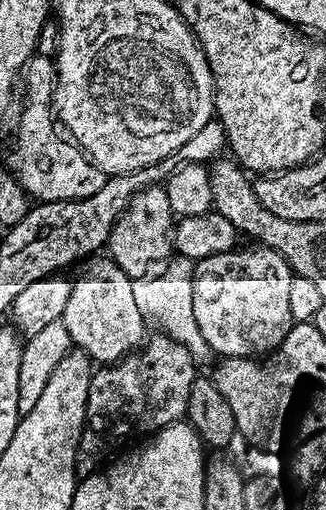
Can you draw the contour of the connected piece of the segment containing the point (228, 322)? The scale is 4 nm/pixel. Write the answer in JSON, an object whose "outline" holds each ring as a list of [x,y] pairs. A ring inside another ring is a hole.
{"outline":[[[262,245],[238,246],[227,253],[215,253],[206,259],[198,259],[193,264],[193,312],[199,324],[203,341],[211,345],[218,356],[230,359],[261,357],[272,352],[287,337],[293,327],[291,317],[290,290],[293,270],[275,249]]]}

